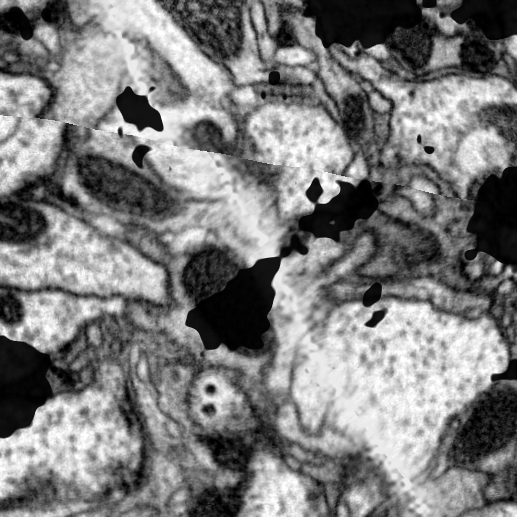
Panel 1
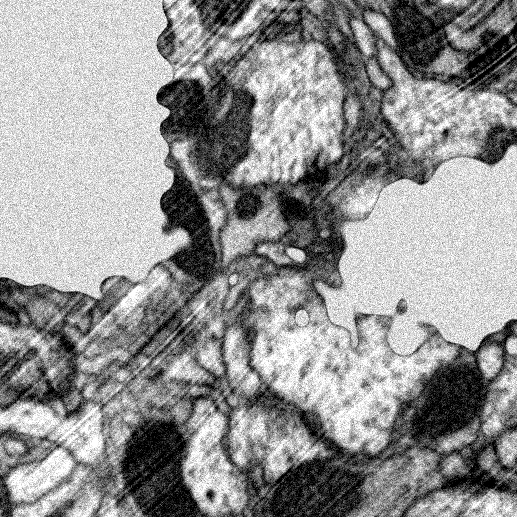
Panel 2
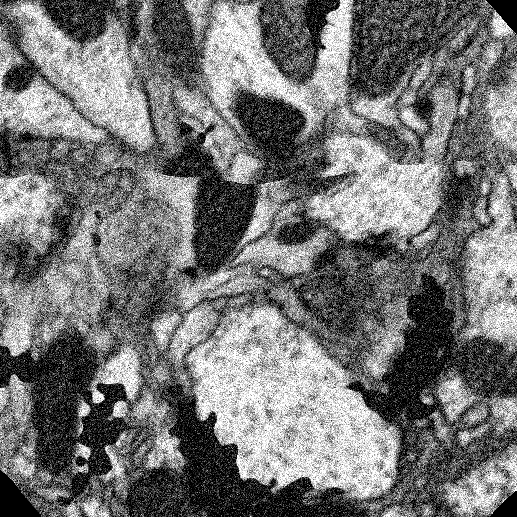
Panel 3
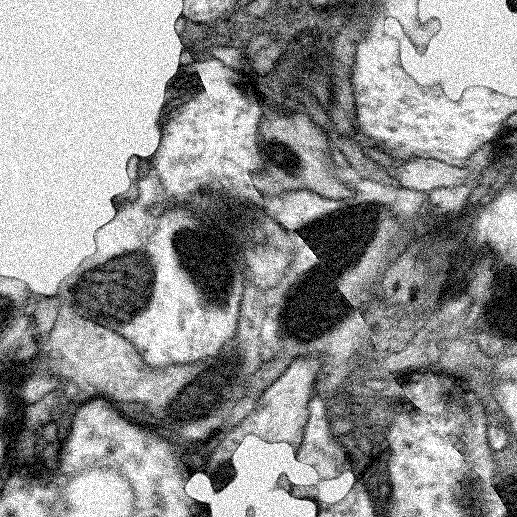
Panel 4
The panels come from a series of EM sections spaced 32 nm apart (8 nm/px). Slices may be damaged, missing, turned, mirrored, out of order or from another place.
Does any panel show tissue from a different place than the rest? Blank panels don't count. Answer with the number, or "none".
none

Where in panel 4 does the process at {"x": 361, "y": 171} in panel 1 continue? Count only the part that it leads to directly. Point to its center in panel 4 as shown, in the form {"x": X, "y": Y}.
{"x": 228, "y": 55}

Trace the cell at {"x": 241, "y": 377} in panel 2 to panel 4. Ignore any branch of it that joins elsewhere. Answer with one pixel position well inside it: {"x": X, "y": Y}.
{"x": 421, "y": 173}

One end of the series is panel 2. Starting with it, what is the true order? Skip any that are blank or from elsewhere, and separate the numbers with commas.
2, 3, 4, 1

